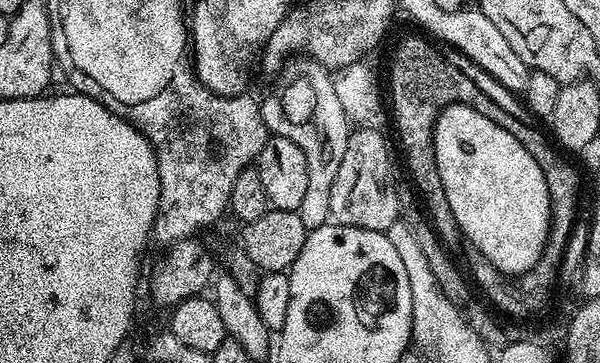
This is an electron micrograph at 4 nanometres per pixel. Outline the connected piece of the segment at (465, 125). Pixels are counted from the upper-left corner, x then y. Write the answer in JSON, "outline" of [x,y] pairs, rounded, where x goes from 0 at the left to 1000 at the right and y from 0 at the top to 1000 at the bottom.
{"outline":[[[745,289],[733,309],[720,364],[720,391],[723,394],[723,438],[730,460],[730,493],[737,493],[737,526],[743,537],[743,559],[750,559],[750,581],[757,592],[760,628],[770,653],[773,642],[775,658],[788,675],[785,683],[792,694],[802,697],[817,725],[823,725],[823,736],[837,758],[868,758],[883,747],[883,736],[890,736],[890,725],[897,719],[907,689],[920,601],[915,537],[910,526],[910,493],[903,482],[903,460],[897,460],[897,449],[890,449],[890,427],[883,427],[883,416],[877,416],[877,405],[870,405],[870,394],[863,394],[863,383],[857,383],[857,372],[850,372],[850,361],[843,350],[830,350],[830,339],[823,339],[823,328],[812,311],[790,306],[780,289]]]}

